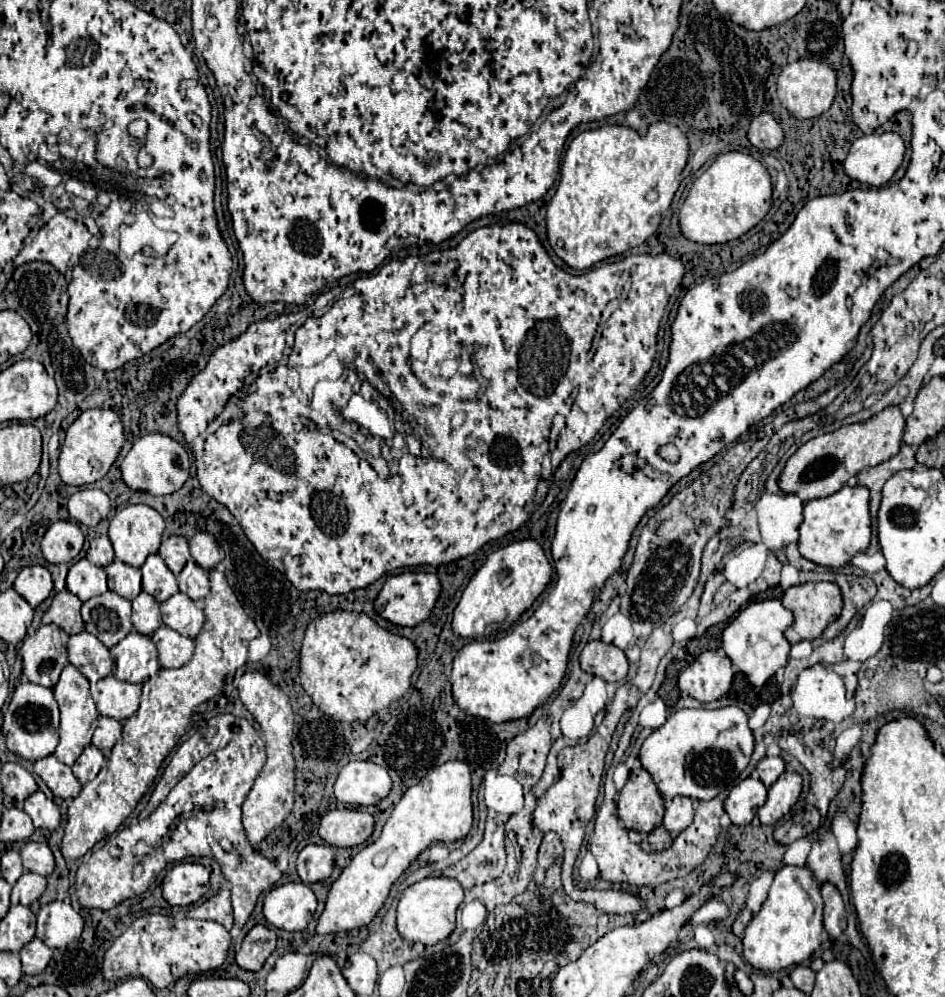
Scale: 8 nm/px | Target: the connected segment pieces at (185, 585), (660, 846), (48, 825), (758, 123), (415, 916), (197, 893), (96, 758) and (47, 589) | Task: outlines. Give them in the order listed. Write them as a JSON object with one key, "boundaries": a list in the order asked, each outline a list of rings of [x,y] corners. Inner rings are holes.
{"boundaries":[[[[193,560],[187,562],[187,566],[177,576],[177,586],[183,594],[187,594],[191,600],[201,600],[209,594],[209,578],[207,572]]],[[[657,826],[657,828],[641,842],[641,848],[643,848],[645,852],[661,852],[661,850],[667,850],[671,844],[673,844],[671,834],[669,834],[663,826]]],[[[37,790],[35,794],[31,794],[25,804],[23,810],[31,816],[35,828],[45,828],[45,830],[55,830],[61,822],[61,812],[59,806],[47,798],[41,790]]],[[[767,112],[759,114],[759,118],[753,118],[747,136],[749,136],[751,144],[759,150],[773,150],[773,148],[779,148],[783,142],[781,126]]],[[[429,876],[421,882],[415,882],[403,892],[399,900],[397,930],[411,944],[421,942],[425,946],[435,946],[437,942],[447,940],[455,930],[455,914],[461,902],[463,902],[463,888],[453,878]]],[[[195,862],[175,864],[163,878],[163,898],[171,906],[189,906],[209,888],[209,872]]],[[[87,746],[83,750],[83,754],[79,756],[79,760],[73,764],[73,774],[77,776],[77,780],[81,784],[87,784],[87,782],[91,782],[99,774],[99,770],[105,764],[107,764],[107,760],[101,754],[101,750],[95,748],[95,746]]],[[[27,566],[19,572],[13,588],[35,608],[39,606],[53,590],[53,580],[47,568]]]]}

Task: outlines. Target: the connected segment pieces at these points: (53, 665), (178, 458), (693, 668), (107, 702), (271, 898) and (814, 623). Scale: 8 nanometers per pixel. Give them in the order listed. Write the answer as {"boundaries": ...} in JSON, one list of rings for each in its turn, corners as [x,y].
{"boundaries":[[[[55,624],[41,626],[33,636],[25,636],[21,656],[23,674],[39,686],[53,688],[67,660],[69,634]]],[[[147,434],[143,436],[121,462],[121,478],[131,490],[149,492],[155,496],[165,496],[177,492],[189,478],[189,454],[173,438],[165,434]]],[[[721,650],[703,652],[679,676],[679,690],[699,702],[713,702],[727,694],[733,682],[733,668],[727,654]]],[[[107,676],[97,682],[97,688],[99,697],[95,704],[99,714],[123,722],[137,712],[141,700],[141,684],[121,682],[115,676]]],[[[283,884],[265,894],[263,914],[269,924],[287,932],[301,932],[311,922],[317,898],[307,884]]],[[[807,582],[807,584],[791,586],[789,590],[785,590],[783,606],[795,614],[795,622],[785,632],[785,638],[789,640],[789,644],[797,644],[801,640],[819,638],[823,634],[823,630],[835,618],[839,618],[839,614],[843,610],[843,598],[841,598],[841,590],[835,582]]]]}

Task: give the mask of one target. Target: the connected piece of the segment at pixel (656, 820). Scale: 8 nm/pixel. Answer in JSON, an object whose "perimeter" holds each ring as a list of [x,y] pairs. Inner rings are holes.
{"perimeter":[[[645,768],[631,772],[627,784],[619,792],[617,808],[619,818],[623,820],[627,830],[649,834],[657,824],[661,824],[665,804],[657,784]]]}

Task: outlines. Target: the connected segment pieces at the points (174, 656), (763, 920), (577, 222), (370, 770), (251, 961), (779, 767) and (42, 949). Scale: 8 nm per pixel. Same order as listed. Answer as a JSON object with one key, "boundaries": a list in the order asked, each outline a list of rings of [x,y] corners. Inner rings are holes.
{"boundaries":[[[[161,626],[153,636],[151,640],[155,642],[157,646],[157,652],[159,652],[159,664],[163,668],[181,668],[185,666],[191,656],[193,656],[193,640],[191,638],[185,638],[181,636],[179,632],[167,628],[167,626]]],[[[783,866],[769,888],[769,896],[759,914],[749,922],[743,932],[743,958],[757,970],[777,972],[801,964],[821,944],[823,932],[823,900],[819,884],[807,866]]],[[[667,122],[651,124],[645,136],[621,124],[579,132],[565,152],[561,180],[547,206],[547,236],[555,254],[571,268],[585,270],[643,244],[669,210],[687,156],[687,136]],[[651,188],[659,192],[655,202],[645,198]]],[[[349,762],[335,782],[335,798],[343,804],[371,806],[383,800],[391,790],[387,770],[373,762]]],[[[253,926],[247,932],[235,960],[243,970],[257,972],[257,970],[261,970],[261,966],[269,958],[269,954],[275,950],[275,946],[277,946],[277,936],[271,928]]],[[[763,758],[757,764],[757,772],[761,782],[769,788],[785,772],[785,762],[783,758]]],[[[33,938],[27,946],[21,950],[21,962],[25,974],[39,974],[47,968],[51,960],[51,948],[47,948],[39,938]]]]}

